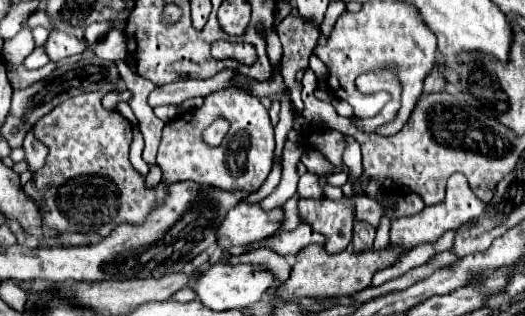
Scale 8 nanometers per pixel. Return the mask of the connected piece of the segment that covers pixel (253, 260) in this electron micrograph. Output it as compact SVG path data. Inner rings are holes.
M260 248L246 254L231 256L227 258L230 265L254 264L264 265L271 271L278 282L286 281L289 278L295 257L283 257L267 248Z

